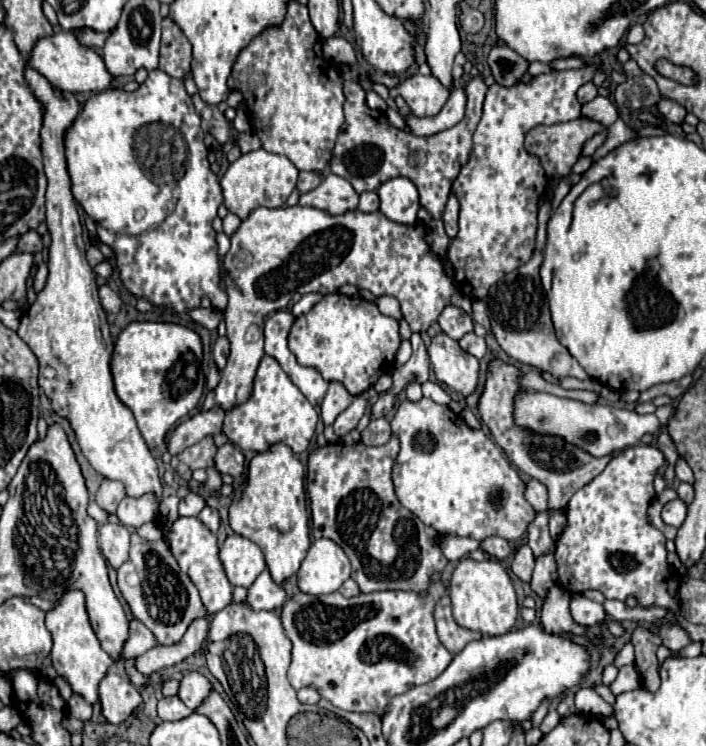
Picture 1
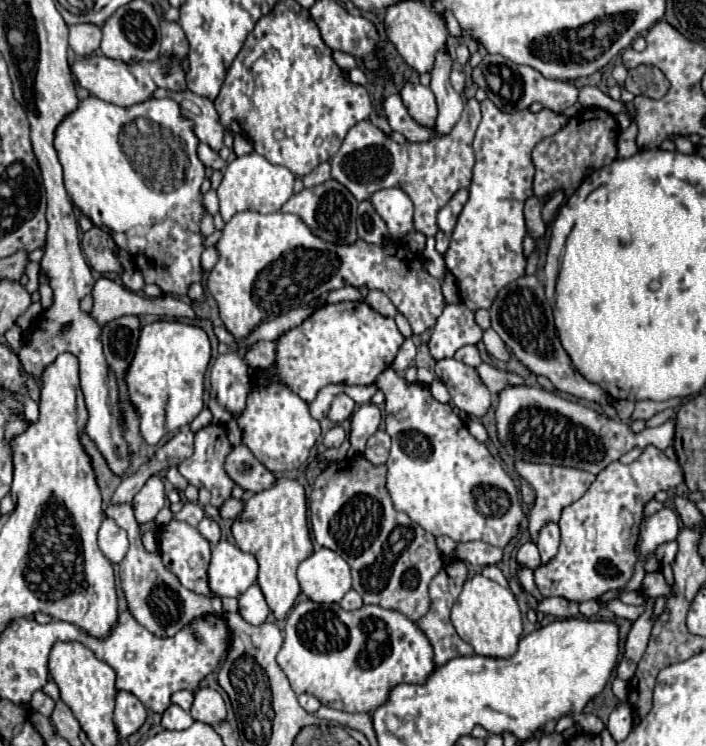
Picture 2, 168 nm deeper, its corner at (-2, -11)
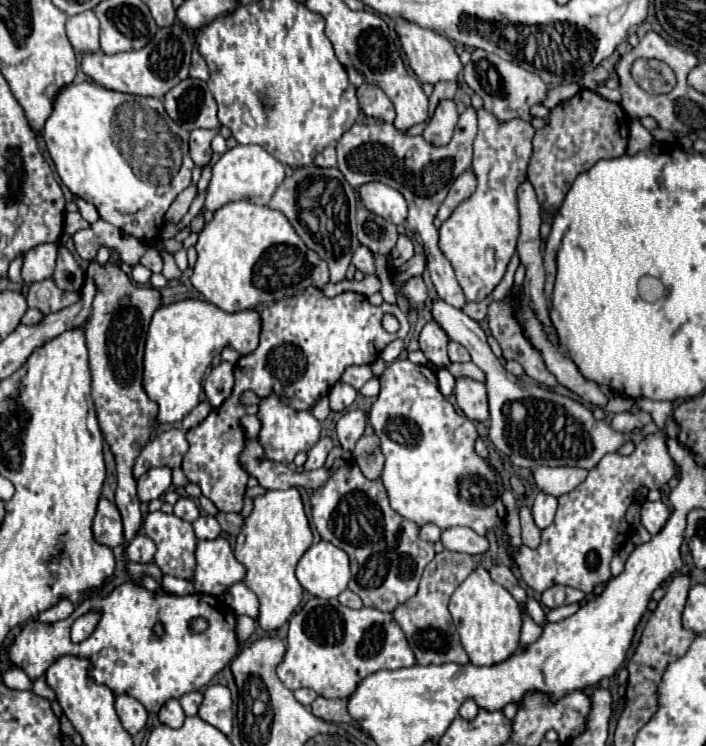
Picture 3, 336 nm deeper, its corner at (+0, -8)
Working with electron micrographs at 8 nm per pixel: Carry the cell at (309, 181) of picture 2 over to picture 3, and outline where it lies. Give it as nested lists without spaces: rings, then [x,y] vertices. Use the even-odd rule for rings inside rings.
[[[335,144],[327,146],[319,156],[315,156],[315,164],[321,168],[331,168],[337,164],[337,156],[335,156]]]

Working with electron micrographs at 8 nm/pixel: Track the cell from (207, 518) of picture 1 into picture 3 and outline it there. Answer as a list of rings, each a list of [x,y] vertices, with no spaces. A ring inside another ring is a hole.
[[[199,516],[193,522],[193,530],[199,540],[213,540],[213,538],[221,536],[221,526],[215,516]]]

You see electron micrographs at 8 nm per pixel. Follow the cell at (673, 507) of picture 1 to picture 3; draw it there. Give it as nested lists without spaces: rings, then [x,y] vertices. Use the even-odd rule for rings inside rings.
[[[659,500],[659,502],[643,502],[641,506],[641,524],[649,534],[657,534],[669,518],[669,508]]]

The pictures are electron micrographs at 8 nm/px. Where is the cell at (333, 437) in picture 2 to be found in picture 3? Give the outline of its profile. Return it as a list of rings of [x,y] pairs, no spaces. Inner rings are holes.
[[[321,438],[309,452],[307,452],[307,462],[305,462],[305,470],[315,470],[315,468],[321,468],[327,460],[327,454],[329,450],[333,448],[333,442],[331,438]]]

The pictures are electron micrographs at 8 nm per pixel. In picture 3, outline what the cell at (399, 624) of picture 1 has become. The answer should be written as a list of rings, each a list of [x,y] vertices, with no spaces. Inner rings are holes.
[[[311,598],[289,620],[287,652],[277,666],[277,676],[289,690],[311,688],[325,698],[347,700],[355,686],[377,670],[399,670],[415,664],[403,630],[391,614],[375,608],[351,610],[337,598]]]

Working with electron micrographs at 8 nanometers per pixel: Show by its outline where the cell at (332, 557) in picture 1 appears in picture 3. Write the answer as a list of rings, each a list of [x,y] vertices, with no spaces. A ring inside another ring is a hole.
[[[321,540],[299,560],[297,580],[317,598],[337,598],[349,582],[349,556],[331,542]]]

